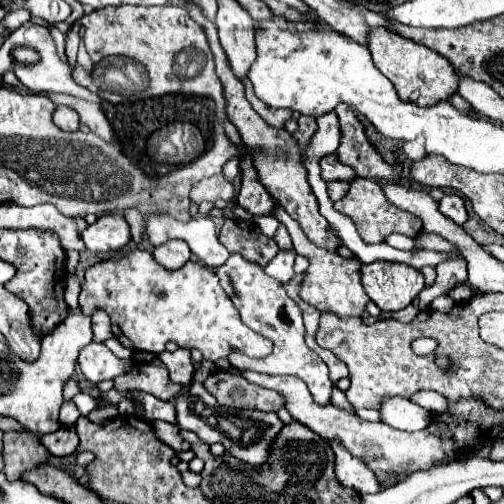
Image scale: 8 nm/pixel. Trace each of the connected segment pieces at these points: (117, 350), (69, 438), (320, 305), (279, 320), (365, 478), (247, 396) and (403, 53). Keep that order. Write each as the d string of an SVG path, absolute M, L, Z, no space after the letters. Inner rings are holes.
M115 337L110 338L104 344L119 358L128 359L132 355L132 351L124 347Z
M60 427L60 431L44 435L42 437L44 447L52 453L52 455L72 455L78 447L78 435L74 427Z
M282 205L274 207L274 217L286 225L292 241L294 241L294 249L308 257L310 265L304 273L304 281L300 287L300 299L304 299L306 303L314 305L318 311L334 311L340 317L360 317L362 311L366 309L366 303L370 301L362 283L360 283L360 261L358 259L344 259L338 253L330 253L326 249L318 249L300 229L300 225L284 211Z
M230 255L230 259L216 269L216 275L220 277L220 285L232 299L234 307L238 309L242 323L246 323L252 331L270 337L274 341L274 351L266 359L248 359L242 353L232 353L230 363L238 369L254 369L258 373L268 373L268 375L296 375L308 385L316 403L328 405L332 395L332 381L328 377L328 367L304 343L302 313L298 305L284 293L282 283L268 277L260 265L250 263L240 255Z
M330 439L330 447L336 455L336 477L344 487L356 489L360 495L380 491L376 475L372 473L370 467L366 467L362 459L350 455L348 449L338 439Z
M230 371L210 373L210 377L204 381L204 387L220 401L220 405L232 409L278 411L286 407L284 397L278 391L252 385Z
M374 29L368 39L368 49L372 53L374 65L396 85L396 91L402 101L412 101L420 107L432 107L456 93L458 73L454 65L436 51L430 51L428 47L392 31Z

